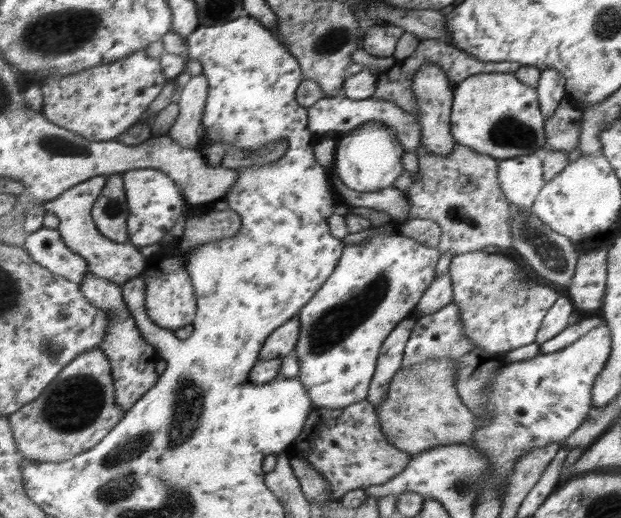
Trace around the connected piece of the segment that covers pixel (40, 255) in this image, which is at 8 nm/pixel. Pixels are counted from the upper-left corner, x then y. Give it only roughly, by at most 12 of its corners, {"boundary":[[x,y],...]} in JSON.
{"boundary":[[57,230],[29,234],[34,262],[80,284],[88,271]]}

